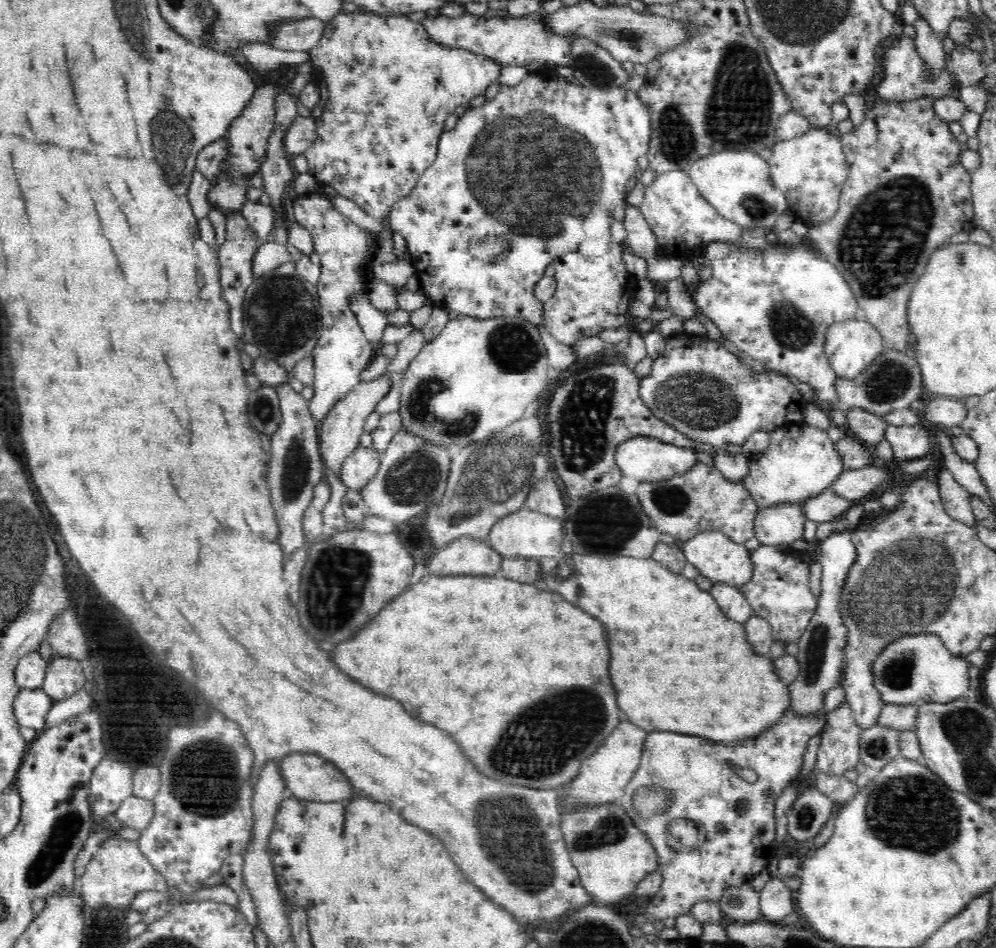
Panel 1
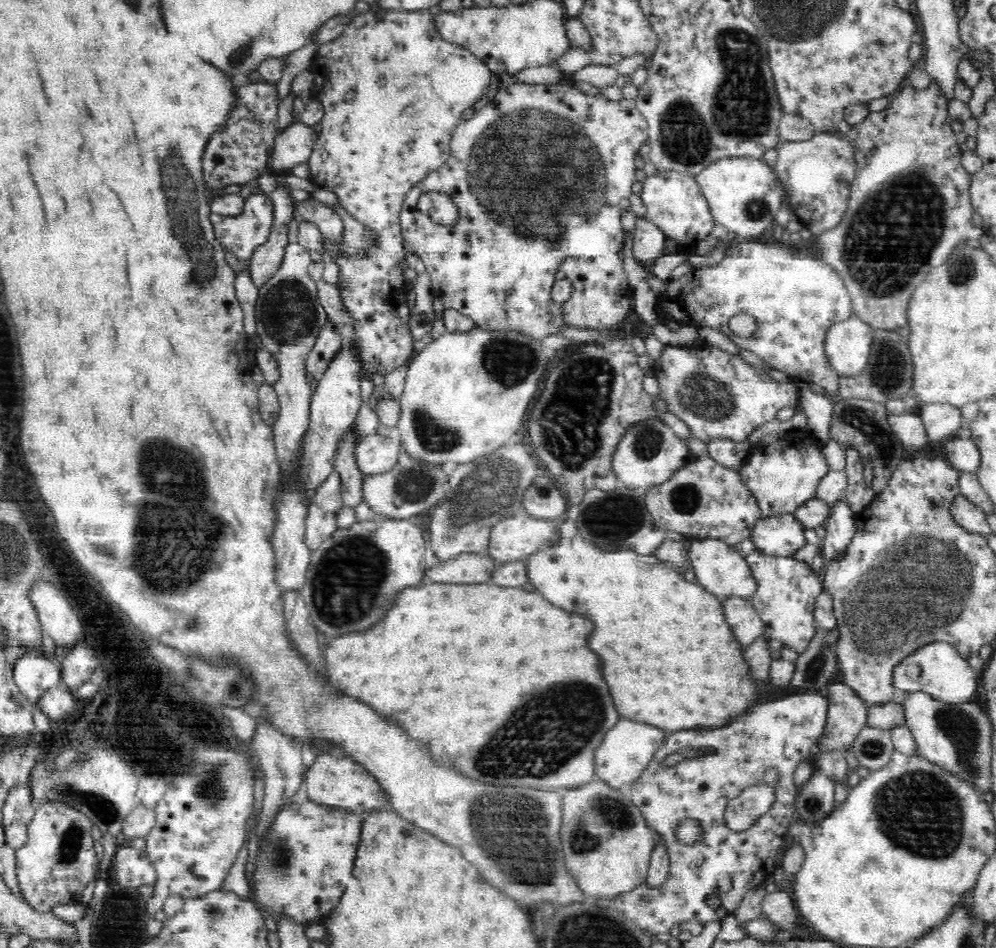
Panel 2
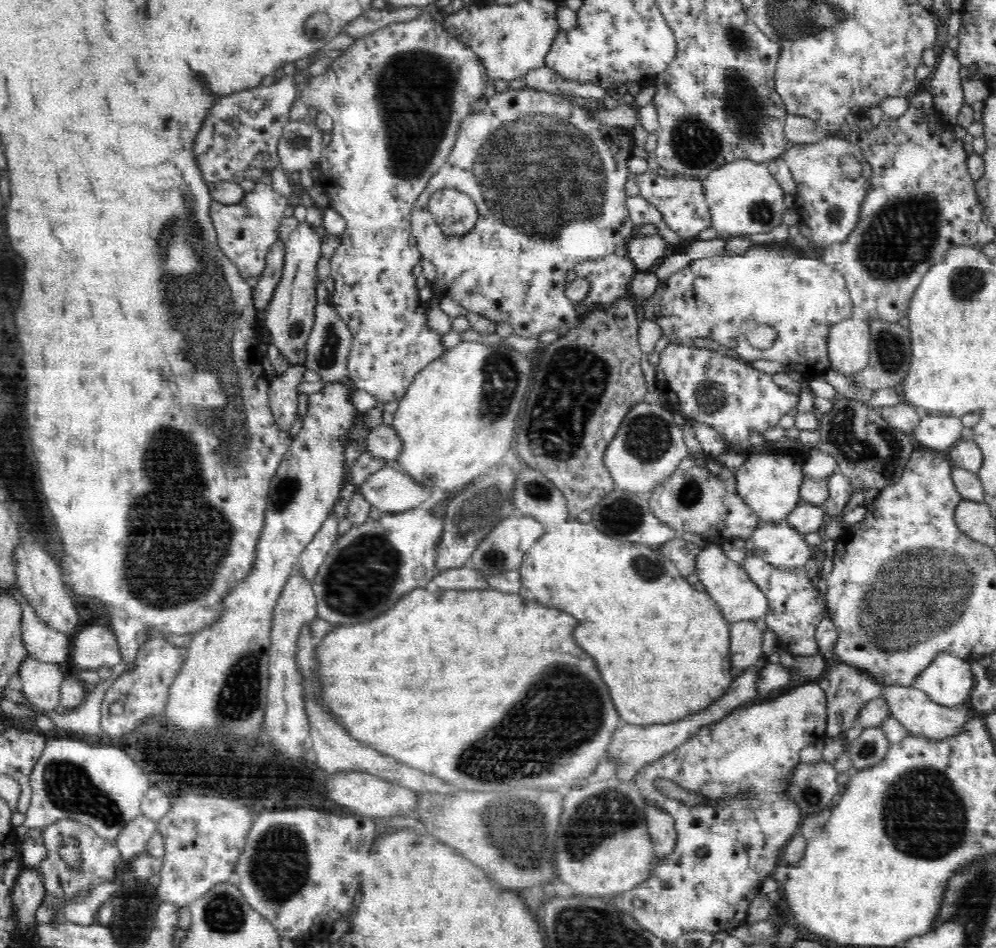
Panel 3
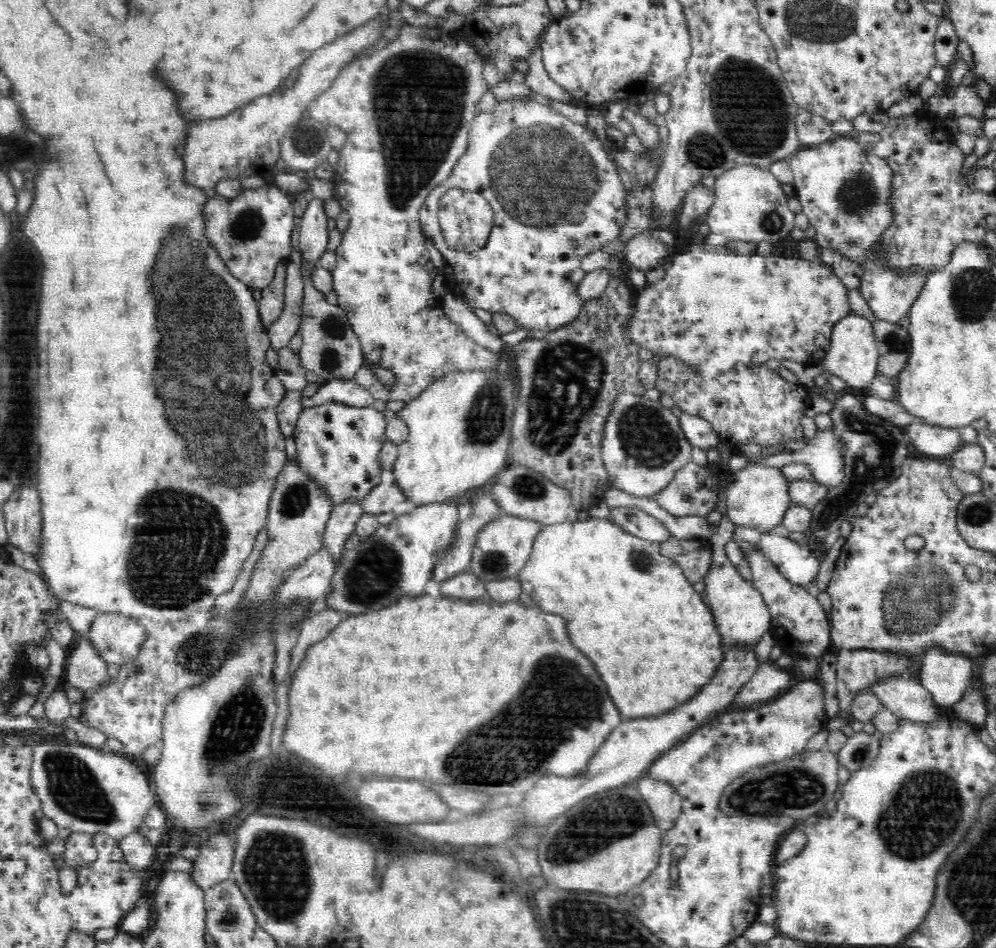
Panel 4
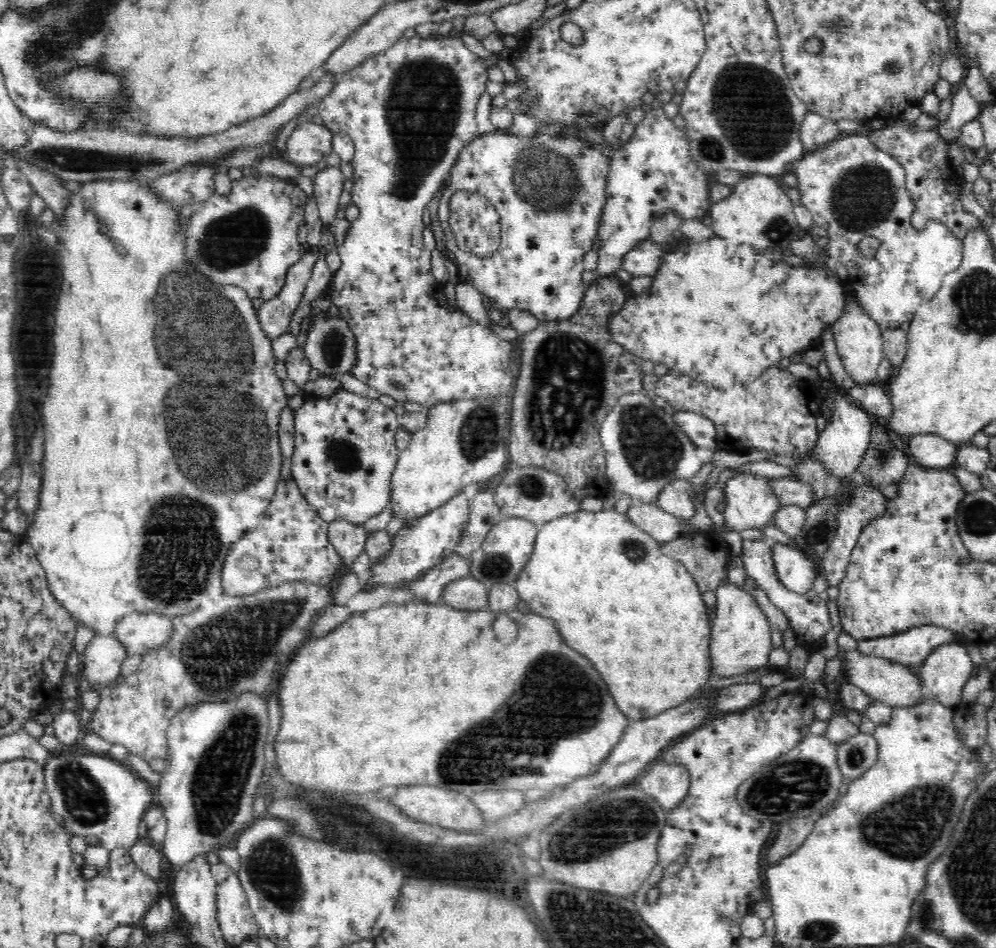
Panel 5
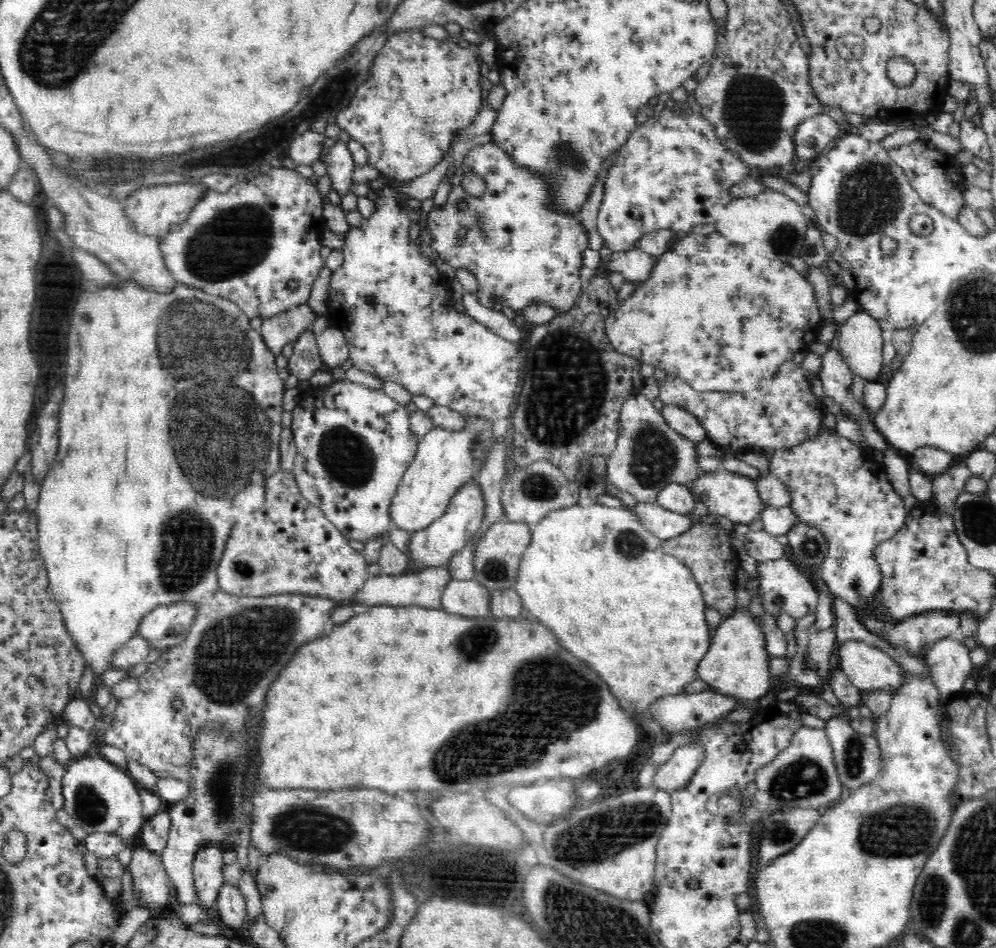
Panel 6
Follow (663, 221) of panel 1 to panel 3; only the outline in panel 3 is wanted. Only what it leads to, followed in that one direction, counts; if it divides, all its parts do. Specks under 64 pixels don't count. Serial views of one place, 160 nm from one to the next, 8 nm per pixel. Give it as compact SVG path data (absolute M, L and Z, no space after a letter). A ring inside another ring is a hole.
M645 173L637 176L639 195L643 196L650 204L653 204L665 223L682 238L697 239L702 230L711 226L711 214L709 204L705 199L703 182L699 178L664 178L656 174Z

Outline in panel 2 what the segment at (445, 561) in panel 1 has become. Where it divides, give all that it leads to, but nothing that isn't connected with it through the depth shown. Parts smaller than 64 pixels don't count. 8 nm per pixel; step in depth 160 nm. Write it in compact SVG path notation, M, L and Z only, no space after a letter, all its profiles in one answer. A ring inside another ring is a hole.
M467 553L428 568L425 576L431 583L484 584L490 581L494 568L495 564L489 555Z

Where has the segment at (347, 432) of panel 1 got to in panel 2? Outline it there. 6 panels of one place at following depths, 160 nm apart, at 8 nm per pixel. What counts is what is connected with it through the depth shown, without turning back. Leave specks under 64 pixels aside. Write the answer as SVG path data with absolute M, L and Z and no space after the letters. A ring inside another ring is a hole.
M350 427L350 432L345 434L345 437L343 438L343 441L340 443L339 449L337 450L337 457L335 458L335 472L337 472L340 475L341 478L341 497L343 500L343 504L346 505L347 507L355 508L362 502L363 500L363 479L366 478L365 474L362 474L362 471L359 469L357 460L355 459L355 448L357 444L354 443L354 431L351 431Z

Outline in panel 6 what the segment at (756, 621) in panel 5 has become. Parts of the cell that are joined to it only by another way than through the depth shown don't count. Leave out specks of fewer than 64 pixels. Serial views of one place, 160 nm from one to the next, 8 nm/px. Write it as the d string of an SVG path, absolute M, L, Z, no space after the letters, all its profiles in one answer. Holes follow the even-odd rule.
M737 604L734 613L724 618L724 622L720 624L720 628L714 632L714 636L711 636L710 650L704 656L704 660L700 660L700 664L698 664L697 678L705 682L709 690L734 699L736 704L740 706L752 706L758 702L766 703L770 700L775 702L778 696L772 695L772 674L768 671L768 664L771 658L767 654L765 646L766 641L763 628L748 613L748 610Z

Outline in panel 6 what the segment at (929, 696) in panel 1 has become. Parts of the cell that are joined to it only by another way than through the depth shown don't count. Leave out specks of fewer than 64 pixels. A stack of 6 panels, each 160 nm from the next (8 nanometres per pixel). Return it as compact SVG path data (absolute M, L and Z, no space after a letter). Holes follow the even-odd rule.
M952 637L938 640L932 646L928 646L927 652L922 657L930 669L933 686L937 687L937 690L941 692L943 703L952 696L964 691L963 686L966 679L971 676L970 672L972 672L974 664L971 662L969 649L964 645L963 641Z

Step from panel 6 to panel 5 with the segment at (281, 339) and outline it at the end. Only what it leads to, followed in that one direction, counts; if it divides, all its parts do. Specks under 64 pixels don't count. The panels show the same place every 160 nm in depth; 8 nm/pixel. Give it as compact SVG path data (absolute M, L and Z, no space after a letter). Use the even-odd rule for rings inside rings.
M316 244L288 269L285 285L276 298L263 302L257 312L260 326L270 342L289 332L288 326L302 300L304 290L310 280L312 268L324 246Z

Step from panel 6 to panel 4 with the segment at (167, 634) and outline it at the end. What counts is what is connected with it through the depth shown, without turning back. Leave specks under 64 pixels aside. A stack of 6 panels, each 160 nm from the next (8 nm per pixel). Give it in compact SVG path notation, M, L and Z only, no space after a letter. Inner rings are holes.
M99 613L86 637L100 651L106 663L122 665L138 657L146 632L140 619Z

